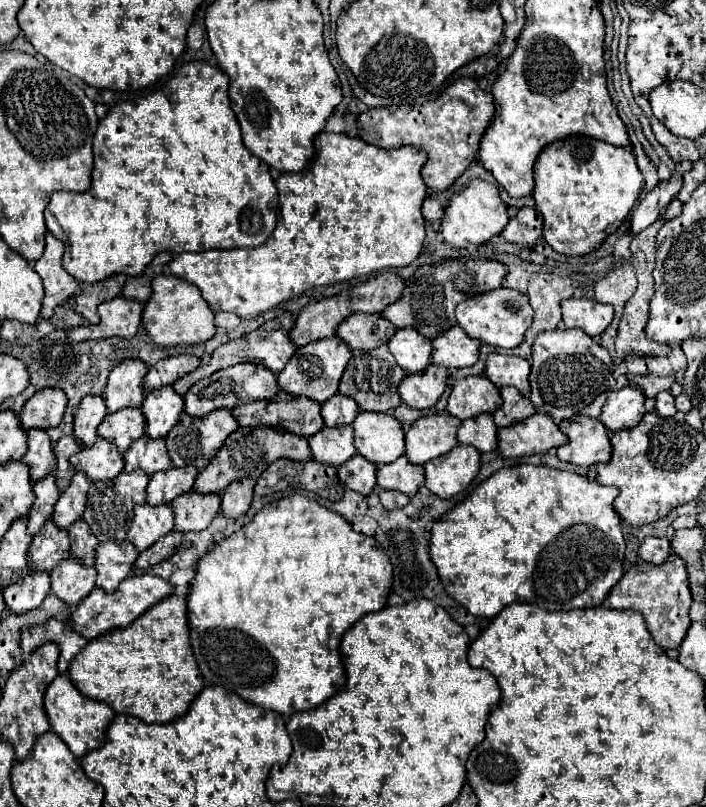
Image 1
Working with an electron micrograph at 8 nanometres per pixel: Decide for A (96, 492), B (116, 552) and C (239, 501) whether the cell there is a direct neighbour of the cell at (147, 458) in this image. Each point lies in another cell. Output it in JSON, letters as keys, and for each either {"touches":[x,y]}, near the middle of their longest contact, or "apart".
{"A":{"touches":[137,469]},"B":"apart","C":"apart"}

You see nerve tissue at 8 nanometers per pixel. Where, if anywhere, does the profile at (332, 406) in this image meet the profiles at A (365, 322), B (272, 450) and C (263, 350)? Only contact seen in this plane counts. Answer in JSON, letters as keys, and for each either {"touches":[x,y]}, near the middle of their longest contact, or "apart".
{"A":"apart","B":"apart","C":"apart"}

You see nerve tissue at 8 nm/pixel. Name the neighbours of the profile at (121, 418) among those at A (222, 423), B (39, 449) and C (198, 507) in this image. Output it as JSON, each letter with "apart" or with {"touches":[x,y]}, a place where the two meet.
{"A":"apart","B":"apart","C":"apart"}

